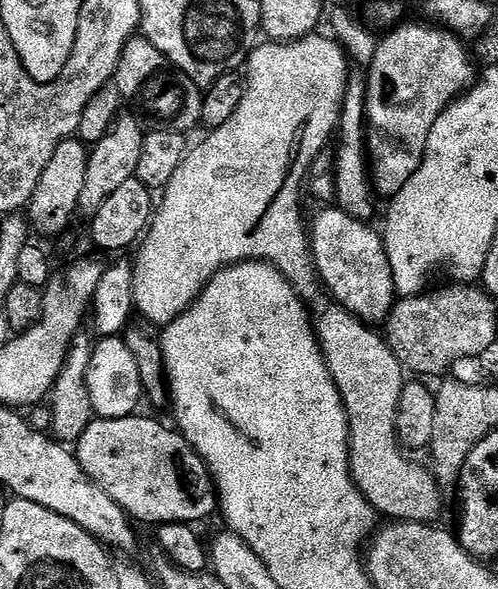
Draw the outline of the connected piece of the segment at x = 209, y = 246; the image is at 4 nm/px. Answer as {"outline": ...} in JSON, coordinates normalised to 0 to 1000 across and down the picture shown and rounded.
{"outline":[[[643,56],[616,59],[610,66],[600,66],[588,73],[530,70],[516,78],[514,85],[498,95],[490,163],[486,165],[486,178],[478,178],[478,192],[470,192],[470,199],[462,199],[462,205],[454,205],[454,212],[432,217],[420,228],[426,231],[404,250],[388,248],[380,255],[376,267],[365,273],[365,280],[357,280],[357,289],[351,290],[349,301],[341,301],[335,317],[327,319],[325,333],[329,331],[329,340],[323,345],[319,340],[305,368],[305,382],[297,387],[285,411],[279,414],[277,428],[281,426],[281,435],[269,440],[269,455],[265,458],[269,463],[269,511],[273,513],[273,528],[279,540],[281,535],[289,540],[283,543],[295,545],[305,552],[315,552],[313,548],[335,552],[351,545],[361,533],[376,528],[402,506],[402,501],[410,496],[410,487],[450,453],[468,453],[472,447],[494,447],[500,443],[542,447],[548,453],[556,453],[582,475],[594,496],[610,509],[622,530],[627,557],[635,562],[635,576],[643,582],[651,611],[671,640],[671,647],[679,654],[679,667],[691,683],[695,708],[699,710],[699,727],[703,728],[703,796],[707,798],[707,815],[719,823],[723,839],[735,844],[735,851],[743,851],[743,857],[757,871],[769,876],[769,879],[773,874],[773,883],[867,891],[882,883],[876,879],[884,874],[884,839],[888,839],[888,829],[878,820],[873,806],[867,805],[857,791],[841,793],[839,788],[825,786],[817,779],[821,774],[815,771],[811,761],[803,757],[801,745],[795,740],[801,677],[807,674],[815,649],[811,621],[803,618],[799,606],[791,606],[791,599],[779,589],[777,574],[761,560],[749,559],[741,550],[727,548],[709,538],[647,486],[643,470],[635,463],[635,445],[627,435],[622,392],[614,384],[614,372],[610,379],[608,362],[602,360],[602,316],[608,311],[612,316],[614,306],[629,289],[629,285],[624,287],[627,275],[649,260],[651,248],[659,243],[659,234],[665,229],[669,234],[683,214],[683,187],[691,177],[691,160],[695,158],[701,126],[703,102],[693,92],[689,80],[667,63],[649,66]]]}

